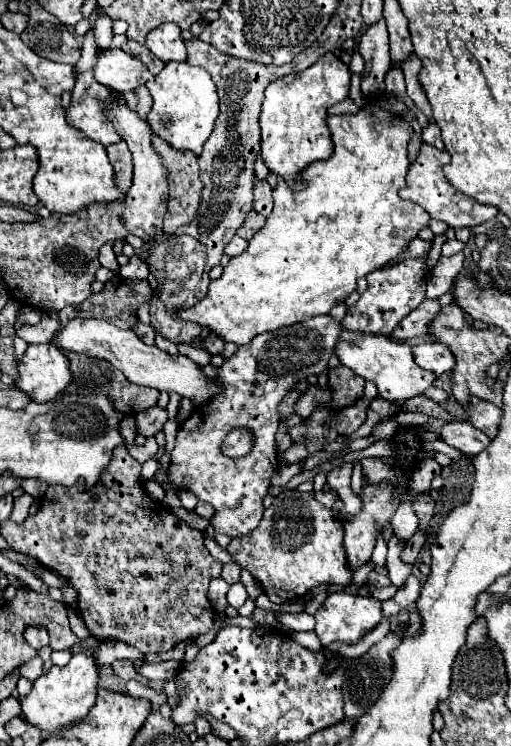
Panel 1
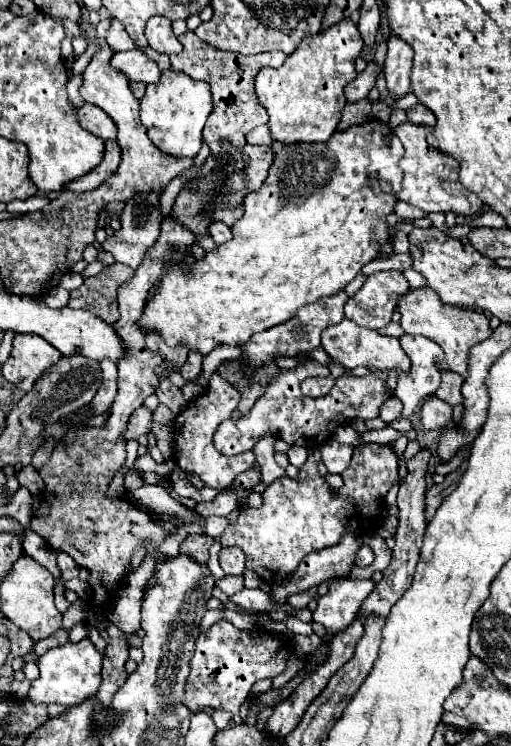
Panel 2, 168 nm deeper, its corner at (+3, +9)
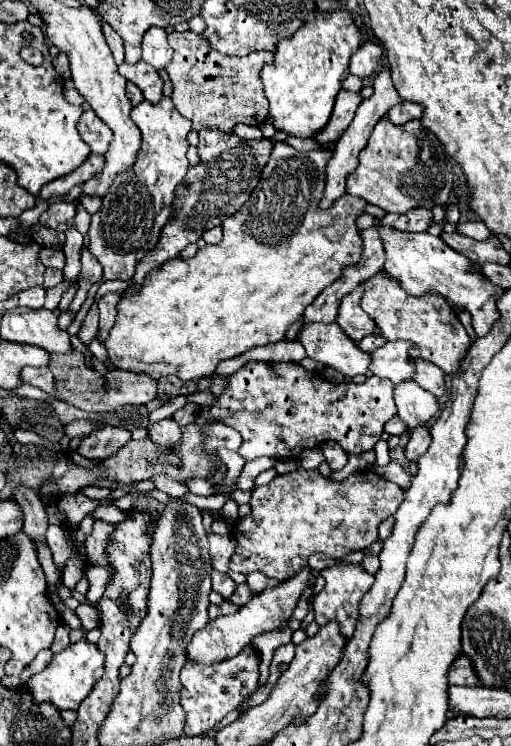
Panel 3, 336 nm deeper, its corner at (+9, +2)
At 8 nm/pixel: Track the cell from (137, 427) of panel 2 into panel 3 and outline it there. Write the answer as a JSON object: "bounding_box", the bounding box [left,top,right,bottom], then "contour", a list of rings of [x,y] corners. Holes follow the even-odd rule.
{"bounding_box":[76,427,130,459],"contour":[[[100,427],[80,441],[76,453],[86,459],[106,459],[114,455],[114,451],[118,451],[118,447],[122,447],[122,443],[126,443],[128,439],[130,433],[126,429]]]}

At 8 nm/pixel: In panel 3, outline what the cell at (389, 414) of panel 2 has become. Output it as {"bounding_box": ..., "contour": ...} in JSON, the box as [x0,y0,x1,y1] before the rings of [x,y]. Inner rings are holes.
{"bounding_box":[384,415,408,435],"contour":[[[394,415],[394,417],[386,423],[384,431],[390,433],[390,435],[402,435],[404,431],[408,431],[408,425],[406,425],[402,419],[398,419],[398,415]]]}

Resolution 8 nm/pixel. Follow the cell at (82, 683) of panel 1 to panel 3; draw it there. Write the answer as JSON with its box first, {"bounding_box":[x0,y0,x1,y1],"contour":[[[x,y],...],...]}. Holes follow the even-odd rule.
{"bounding_box":[30,639,104,711],"contour":[[[86,639],[68,645],[64,651],[56,653],[52,661],[30,679],[30,689],[34,693],[34,701],[52,701],[60,711],[64,709],[78,709],[80,703],[88,697],[94,683],[104,673],[104,655],[98,651],[98,647]]]}

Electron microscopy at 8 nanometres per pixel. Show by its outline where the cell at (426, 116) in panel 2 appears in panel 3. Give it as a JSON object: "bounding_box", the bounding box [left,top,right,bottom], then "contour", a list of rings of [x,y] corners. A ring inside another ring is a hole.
{"bounding_box":[388,101,422,125],"contour":[[[402,101],[398,103],[398,107],[390,109],[388,111],[388,119],[394,123],[394,125],[402,125],[410,119],[420,119],[422,117],[422,107],[418,103],[412,103],[412,101]]]}

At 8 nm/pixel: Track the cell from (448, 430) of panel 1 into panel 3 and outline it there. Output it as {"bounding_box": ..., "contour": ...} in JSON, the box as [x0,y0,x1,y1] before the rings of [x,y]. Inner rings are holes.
{"bounding_box":[394,379,438,427],"contour":[[[410,379],[394,387],[394,403],[398,407],[400,419],[408,427],[416,427],[420,421],[430,421],[438,413],[438,401],[428,391],[422,391]]]}

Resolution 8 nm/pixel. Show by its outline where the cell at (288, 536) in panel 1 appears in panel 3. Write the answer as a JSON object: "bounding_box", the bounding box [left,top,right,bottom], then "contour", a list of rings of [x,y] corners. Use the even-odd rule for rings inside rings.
{"bounding_box":[230,467,404,579],"contour":[[[302,467],[286,475],[276,475],[268,485],[256,487],[252,491],[250,515],[238,519],[238,523],[234,525],[232,533],[238,541],[238,547],[230,559],[230,571],[238,571],[244,575],[250,571],[262,571],[264,575],[274,579],[290,579],[306,567],[310,553],[326,553],[332,559],[342,559],[352,551],[362,551],[378,541],[378,525],[386,517],[394,515],[402,501],[404,491],[372,471],[354,473],[344,481],[332,481],[330,477],[320,475],[318,469],[306,471]]]}

